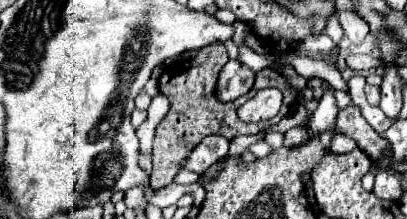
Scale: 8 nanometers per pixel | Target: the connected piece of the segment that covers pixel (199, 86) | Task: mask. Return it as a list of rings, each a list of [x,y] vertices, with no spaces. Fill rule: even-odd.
[[[213,42],[209,46],[205,46],[197,58],[189,58],[189,60],[175,60],[173,64],[169,64],[161,78],[159,78],[159,90],[161,94],[165,94],[171,102],[171,108],[167,112],[167,116],[159,122],[157,130],[155,130],[155,142],[153,142],[153,172],[151,172],[151,188],[163,188],[167,184],[173,182],[173,176],[179,172],[179,162],[183,160],[183,156],[187,156],[187,152],[191,152],[191,148],[203,140],[203,136],[209,134],[221,134],[227,136],[229,140],[239,136],[239,134],[255,134],[255,124],[245,124],[239,120],[237,116],[237,108],[247,102],[249,98],[253,98],[259,90],[269,88],[269,86],[277,86],[283,92],[283,106],[281,106],[281,118],[287,116],[291,112],[291,104],[297,96],[293,96],[287,80],[271,70],[265,68],[263,72],[259,72],[255,76],[255,86],[251,88],[249,94],[237,98],[235,102],[221,102],[215,96],[215,82],[219,78],[219,72],[223,68],[223,64],[229,60],[227,50],[221,42]]]

